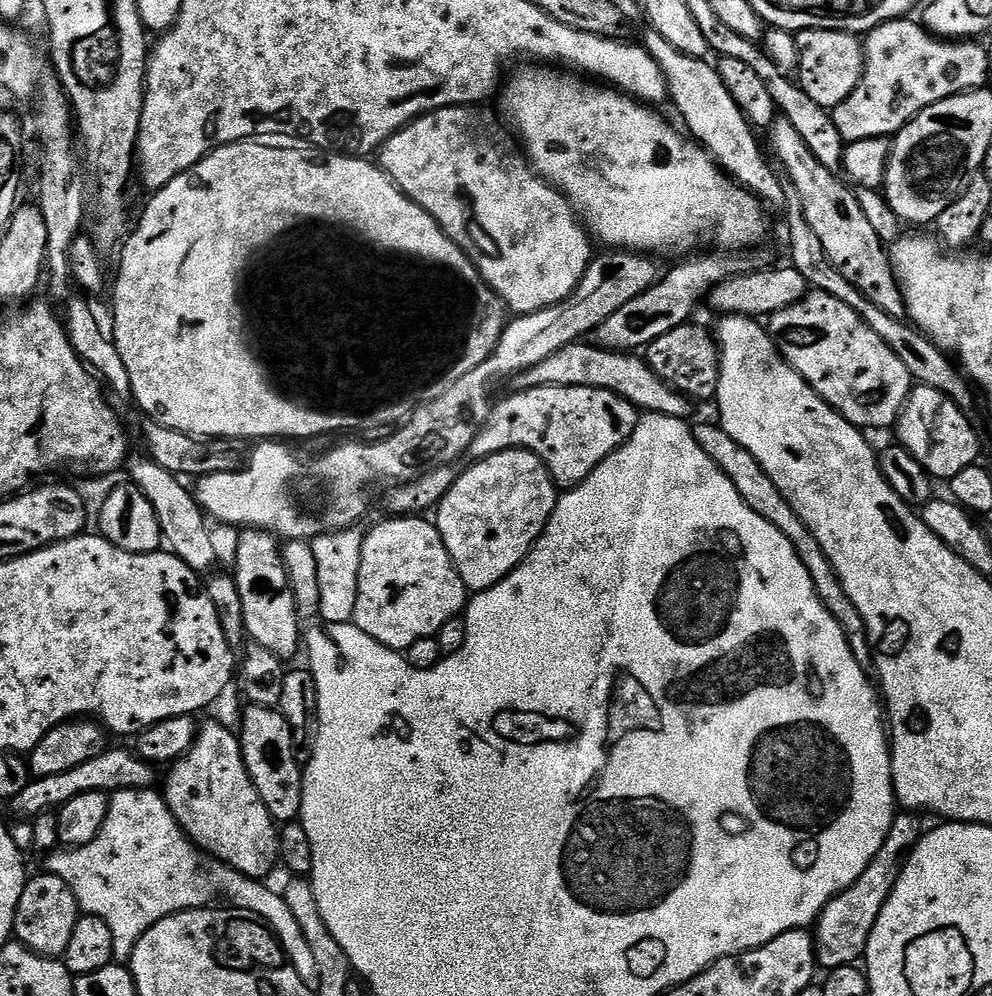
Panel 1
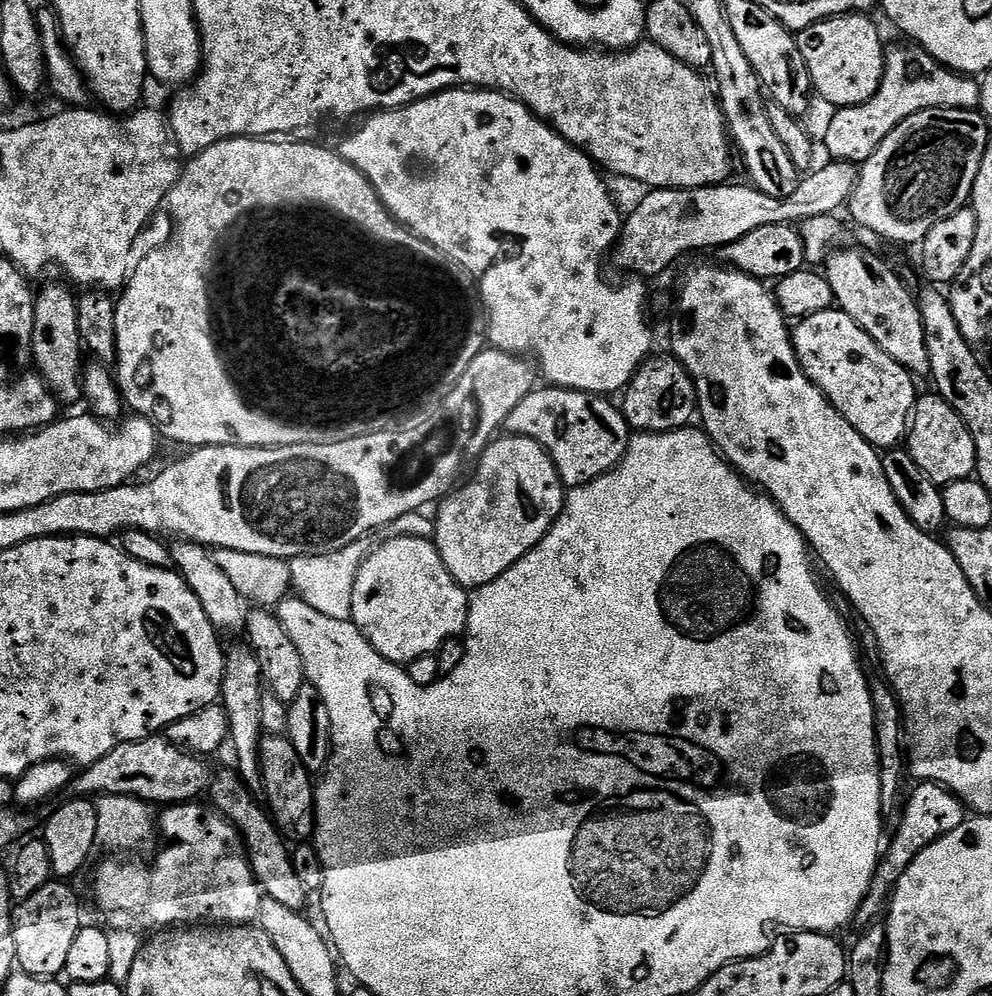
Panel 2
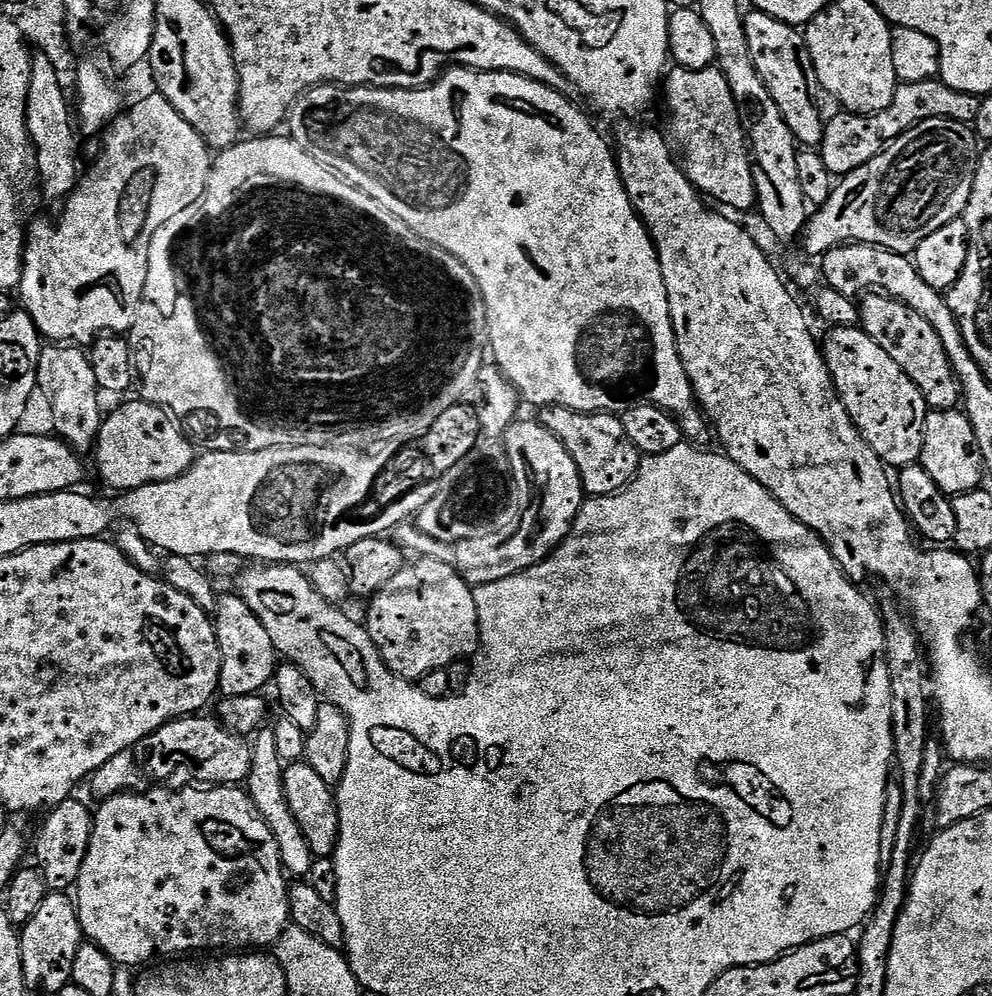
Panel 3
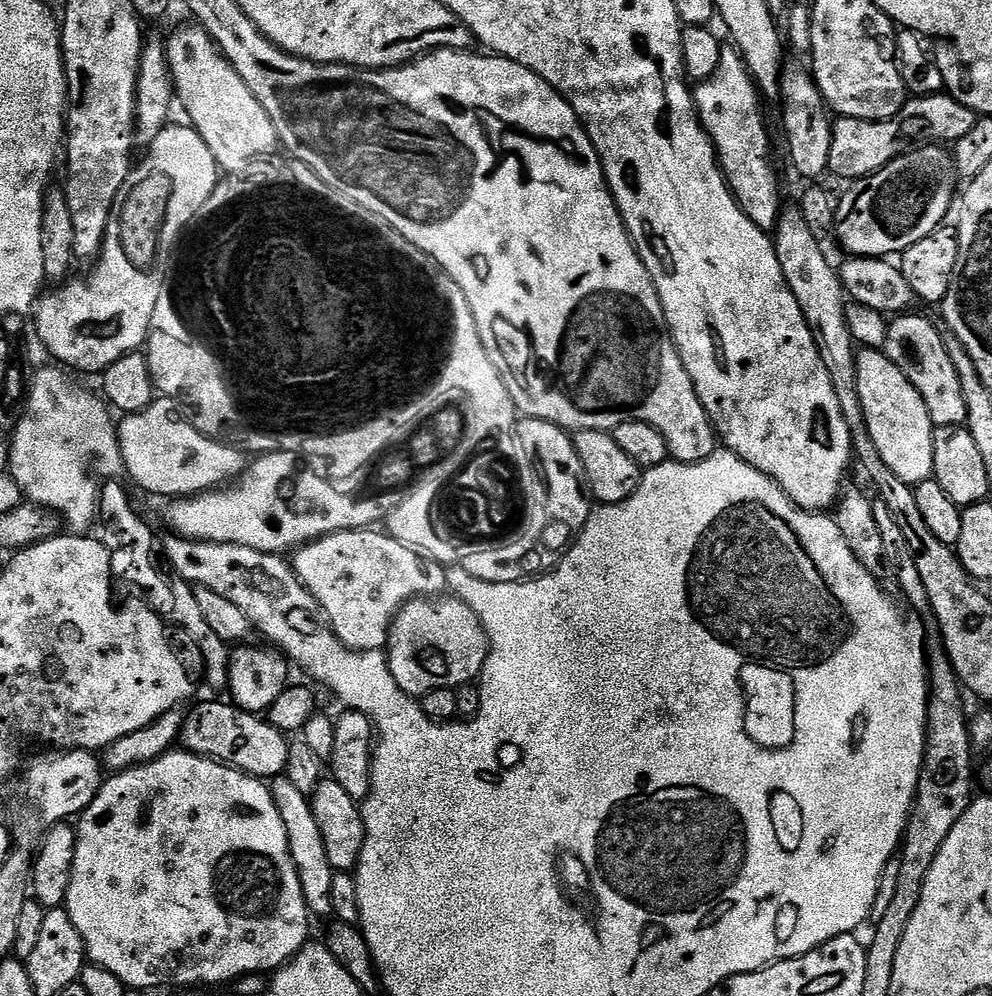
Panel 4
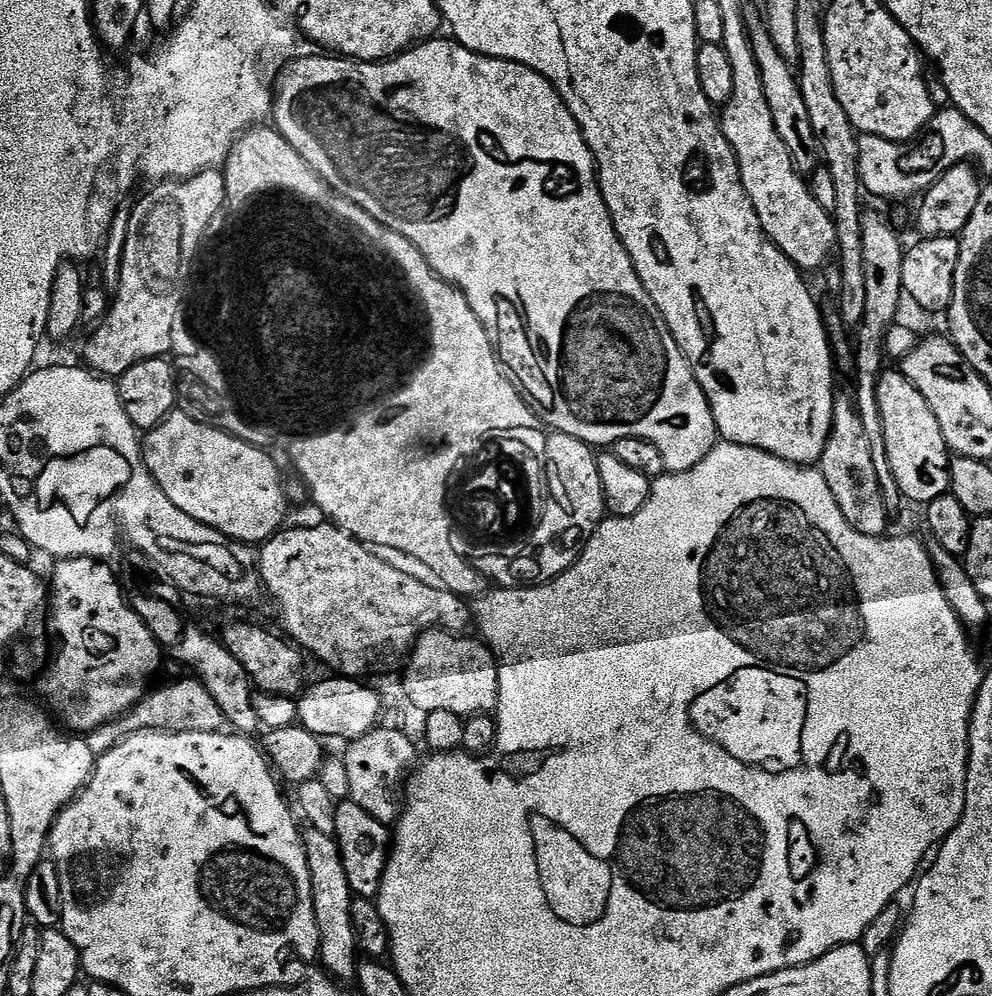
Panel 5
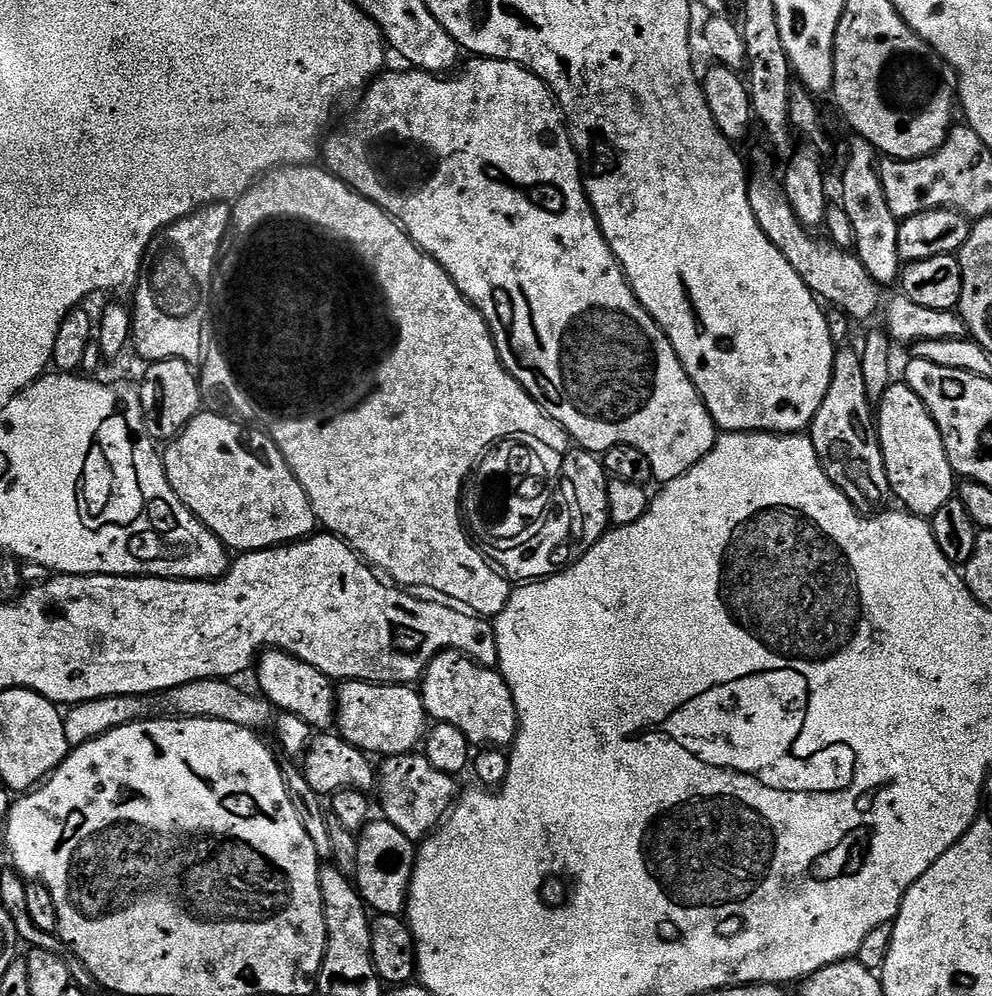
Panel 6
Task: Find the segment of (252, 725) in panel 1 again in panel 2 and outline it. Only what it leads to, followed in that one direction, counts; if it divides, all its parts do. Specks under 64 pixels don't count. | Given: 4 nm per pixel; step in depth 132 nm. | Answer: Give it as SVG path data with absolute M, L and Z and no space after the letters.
M265 735L260 742L260 765L264 782L263 797L272 823L292 842L308 842L316 831L316 790L313 773L308 772L298 758L287 735Z

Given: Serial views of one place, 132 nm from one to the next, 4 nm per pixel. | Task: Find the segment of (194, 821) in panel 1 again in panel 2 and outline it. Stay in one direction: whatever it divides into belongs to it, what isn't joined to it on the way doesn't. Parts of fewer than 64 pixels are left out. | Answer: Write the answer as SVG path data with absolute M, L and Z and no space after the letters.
M229 770L215 777L210 785L211 803L216 811L225 816L243 836L249 857L252 861L252 872L260 883L261 893L274 902L282 902L282 906L290 906L290 910L304 912L304 903L310 900L310 894L302 886L298 874L294 874L294 862L289 845L279 828L272 823L272 817L262 807L254 793L249 790L235 771Z

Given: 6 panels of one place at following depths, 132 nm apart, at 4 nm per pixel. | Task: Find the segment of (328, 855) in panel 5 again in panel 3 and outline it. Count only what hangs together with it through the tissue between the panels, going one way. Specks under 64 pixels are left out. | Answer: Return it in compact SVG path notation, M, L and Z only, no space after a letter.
M265 726L251 737L252 762L250 774L246 781L248 797L258 806L258 814L270 826L274 838L280 847L280 861L284 864L284 871L289 877L304 878L312 871L314 859L310 846L302 834L302 826L298 826L298 818L290 810L290 802L286 798L286 786L284 785L284 769L286 762L278 754L278 745L274 738L274 727Z

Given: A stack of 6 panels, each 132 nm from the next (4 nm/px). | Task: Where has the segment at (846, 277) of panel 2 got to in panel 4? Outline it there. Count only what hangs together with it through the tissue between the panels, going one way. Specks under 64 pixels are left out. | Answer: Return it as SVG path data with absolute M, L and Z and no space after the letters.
M908 314L897 315L889 323L882 351L902 374L906 374L906 378L910 378L914 390L922 394L922 402L926 402L926 410L936 428L967 425L966 398L962 396L958 370L954 370L954 362L950 362L950 354L946 354L944 332L936 329L924 316L904 315Z

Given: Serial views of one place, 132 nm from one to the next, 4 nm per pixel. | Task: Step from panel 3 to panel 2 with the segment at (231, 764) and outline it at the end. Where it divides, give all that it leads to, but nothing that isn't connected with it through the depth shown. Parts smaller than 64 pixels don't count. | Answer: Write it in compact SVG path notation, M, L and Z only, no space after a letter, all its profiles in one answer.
M167 735L148 736L145 740L126 742L98 762L87 765L73 779L70 788L77 797L133 796L153 806L186 804L209 791L214 771L207 759L182 750L169 742Z

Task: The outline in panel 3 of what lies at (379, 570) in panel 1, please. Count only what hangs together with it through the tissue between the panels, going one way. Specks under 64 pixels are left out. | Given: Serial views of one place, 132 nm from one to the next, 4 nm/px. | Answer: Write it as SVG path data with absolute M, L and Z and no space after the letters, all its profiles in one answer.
M427 558L412 561L405 563L390 582L383 584L367 601L366 627L389 670L402 680L418 682L434 670L449 668L455 660L475 657L480 650L480 623L473 585L464 581L455 567Z

